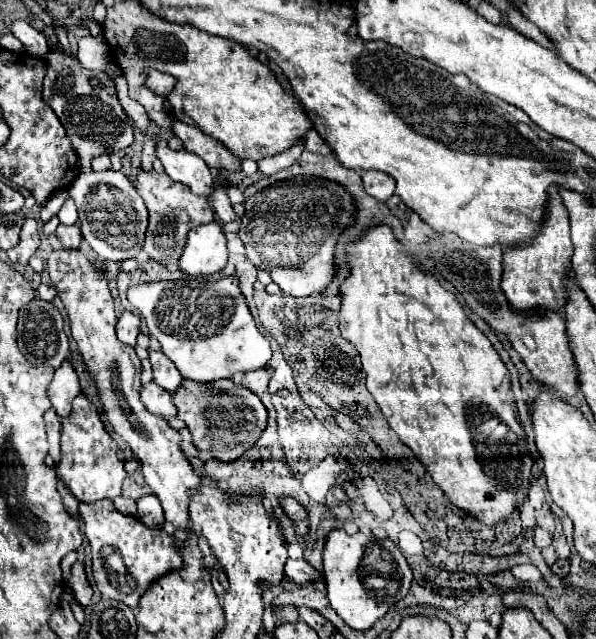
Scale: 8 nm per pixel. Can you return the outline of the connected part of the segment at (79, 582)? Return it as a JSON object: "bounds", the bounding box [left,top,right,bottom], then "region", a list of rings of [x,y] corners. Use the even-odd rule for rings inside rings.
{"bounds":[67,562,93,606],"region":[[[77,562],[71,570],[71,580],[67,582],[67,586],[73,590],[75,594],[75,600],[81,604],[81,606],[89,606],[91,604],[91,598],[93,598],[93,588],[87,580],[87,574],[85,574],[85,568],[81,566],[81,562]]]}

